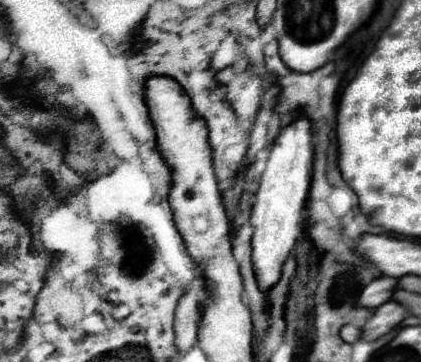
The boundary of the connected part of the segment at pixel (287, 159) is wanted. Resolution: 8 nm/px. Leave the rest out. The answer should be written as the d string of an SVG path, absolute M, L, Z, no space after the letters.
M300 115L296 117L288 127L280 129L272 147L270 147L270 157L266 163L266 169L262 173L260 179L260 189L256 193L256 203L252 207L252 217L250 217L250 225L254 227L254 235L252 235L252 267L254 267L254 275L258 281L260 291L268 291L270 287L274 287L280 277L282 277L282 265L288 259L290 251L294 249L296 241L302 237L302 209L308 197L308 189L310 189L310 171L312 171L312 125L310 121Z

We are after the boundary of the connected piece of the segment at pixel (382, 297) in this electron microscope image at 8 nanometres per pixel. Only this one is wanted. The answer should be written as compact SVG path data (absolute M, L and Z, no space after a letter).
M392 277L374 279L370 285L366 285L362 289L362 293L356 297L354 305L368 307L368 309L376 309L378 305L390 301L394 289L396 289L396 279L392 279Z

